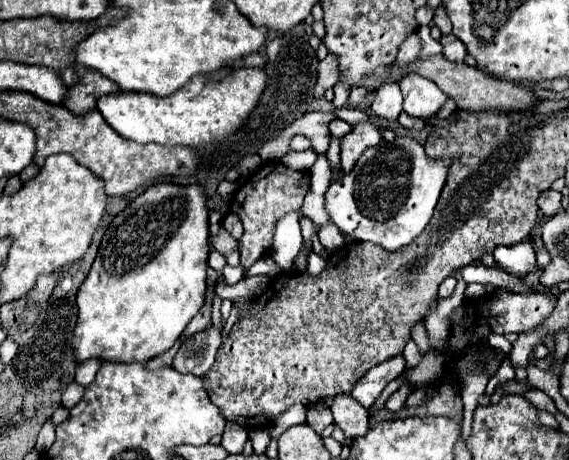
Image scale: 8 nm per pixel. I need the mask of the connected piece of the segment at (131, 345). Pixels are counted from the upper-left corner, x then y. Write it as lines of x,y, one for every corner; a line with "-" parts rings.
157,183
153,187
149,187
143,195
139,195
125,211
121,211
113,223
107,227
107,233
103,235
97,259
87,275
87,279
83,281
79,293
77,293
77,325
73,329
73,357
77,363
85,363
89,359
99,359
99,361
137,361
137,363
145,363
165,351
169,351
173,347
173,343
179,339
179,335
183,333
183,329
187,327
187,323
197,315
197,311
203,307
203,299
205,299
205,291
207,291
207,283
205,283
205,271
207,271
207,257
209,257
209,211
207,211
207,197
203,195
203,189
197,185
173,185
173,183

